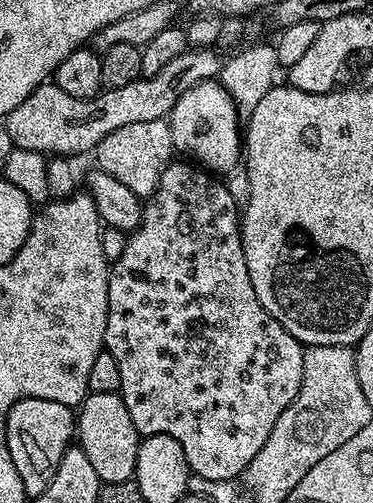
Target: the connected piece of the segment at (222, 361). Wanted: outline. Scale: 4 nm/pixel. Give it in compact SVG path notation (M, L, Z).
M173 160L162 172L156 191L147 195L143 207L140 226L128 234L128 243L126 248L122 248L122 256L118 256L118 260L111 263L108 272L108 319L104 349L110 352L110 356L114 356L114 360L118 360L118 393L124 399L130 412L130 420L134 420L134 428L141 436L165 434L178 440L178 444L182 444L182 452L186 452L188 469L193 475L205 477L206 480L231 483L241 477L243 471L262 450L274 422L302 387L305 347L294 336L290 336L290 332L286 332L286 328L282 328L282 324L278 324L278 320L274 320L274 316L270 316L266 308L262 308L254 292L254 284L250 284L250 272L244 259L244 245L240 239L242 214L219 177L213 176L191 161Z

